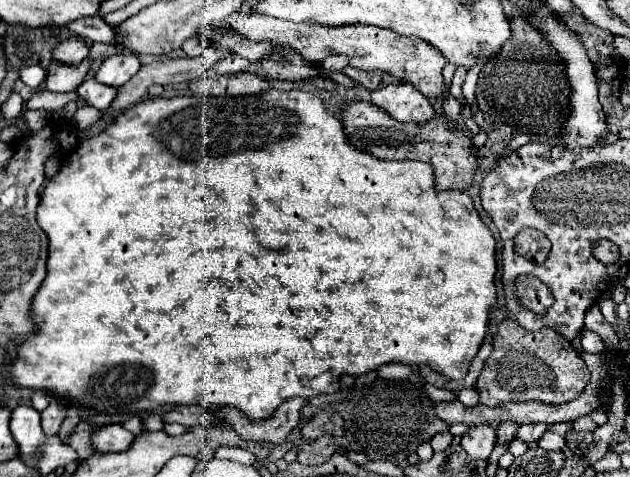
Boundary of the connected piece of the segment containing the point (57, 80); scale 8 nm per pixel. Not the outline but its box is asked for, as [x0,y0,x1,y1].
[42,59,90,93]

